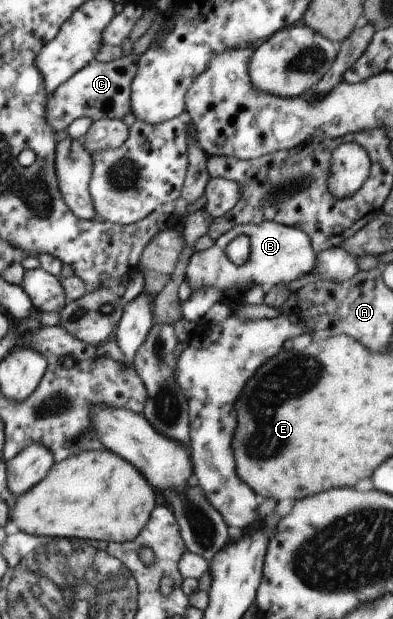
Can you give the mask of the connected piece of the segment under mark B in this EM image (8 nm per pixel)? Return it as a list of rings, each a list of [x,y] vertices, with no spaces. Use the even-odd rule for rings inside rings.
[[[272,221],[245,224],[235,226],[225,235],[218,237],[209,249],[194,252],[188,261],[184,280],[189,283],[191,291],[205,288],[226,291],[232,291],[234,288],[244,290],[248,285],[258,285],[266,293],[276,285],[290,283],[310,273],[316,264],[315,257],[312,239],[304,230]],[[242,235],[248,237],[249,255],[243,265],[236,266],[227,259],[224,249],[232,239]]]

